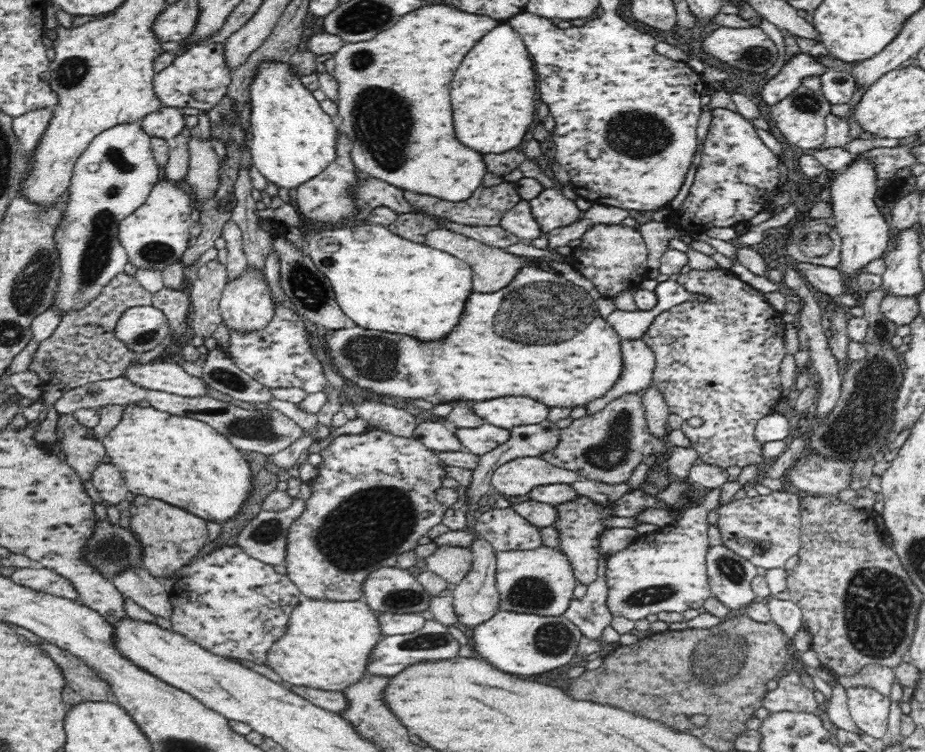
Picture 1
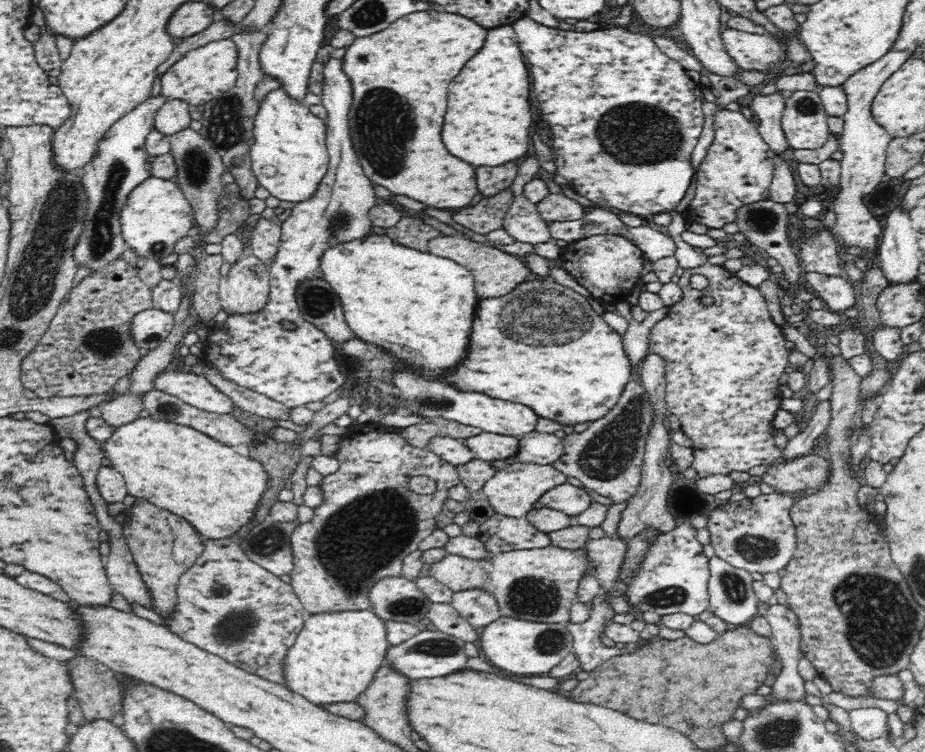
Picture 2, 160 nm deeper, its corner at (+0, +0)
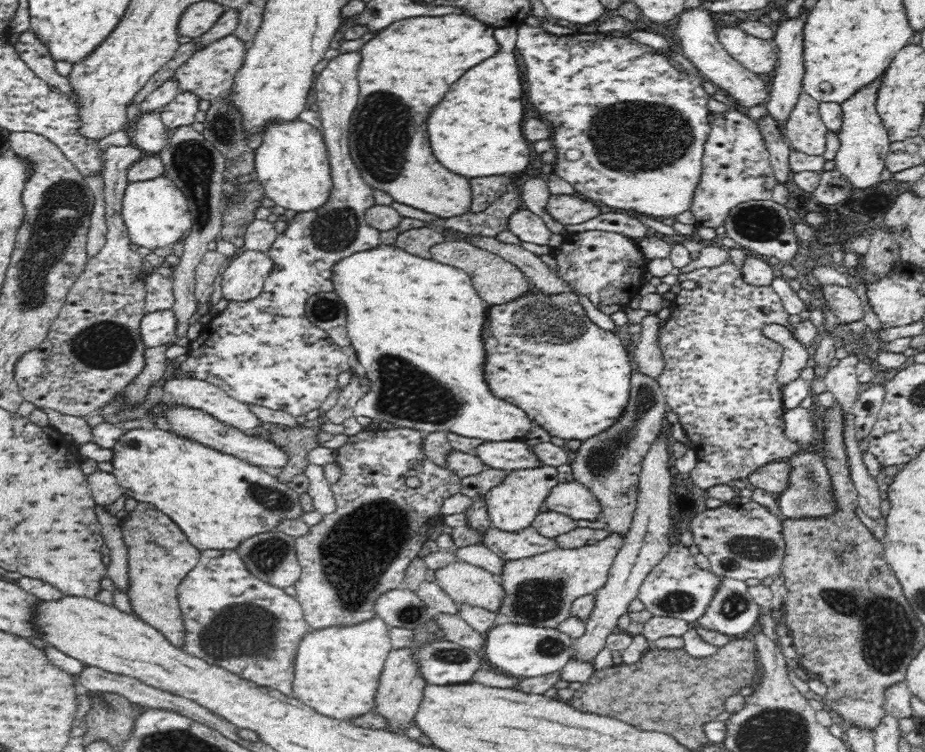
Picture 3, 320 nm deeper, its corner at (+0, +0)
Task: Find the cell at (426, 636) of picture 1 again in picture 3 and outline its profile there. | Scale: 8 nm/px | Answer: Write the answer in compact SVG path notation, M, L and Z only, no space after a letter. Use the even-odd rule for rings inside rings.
M446 639L422 647L415 657L427 684L438 686L468 682L482 663L476 651Z

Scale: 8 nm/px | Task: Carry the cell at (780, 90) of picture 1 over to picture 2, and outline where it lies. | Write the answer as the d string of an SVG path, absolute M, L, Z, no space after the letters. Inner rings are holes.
M780 91L771 95L757 95L752 100L751 112L756 118L758 132L775 156L783 158L790 149L782 128L785 100Z

